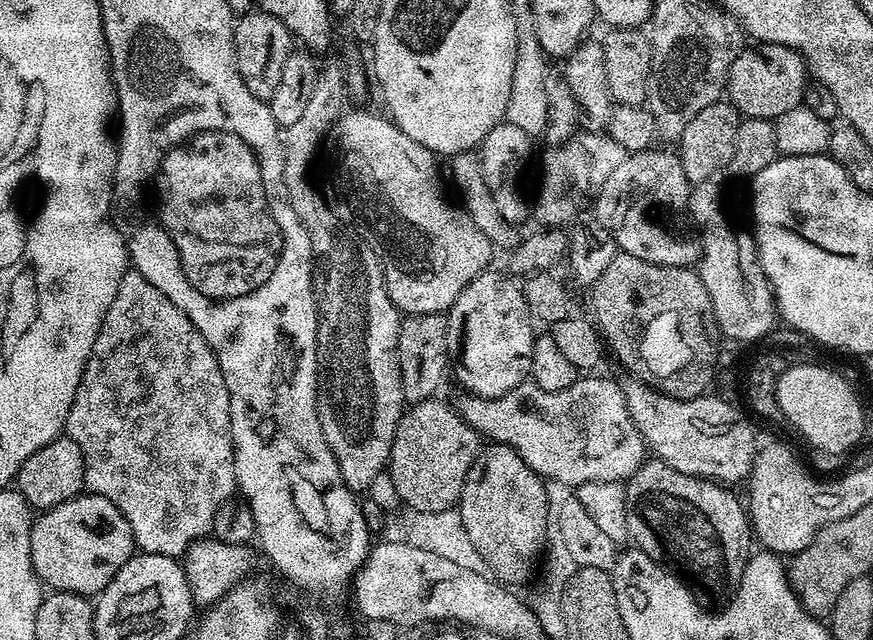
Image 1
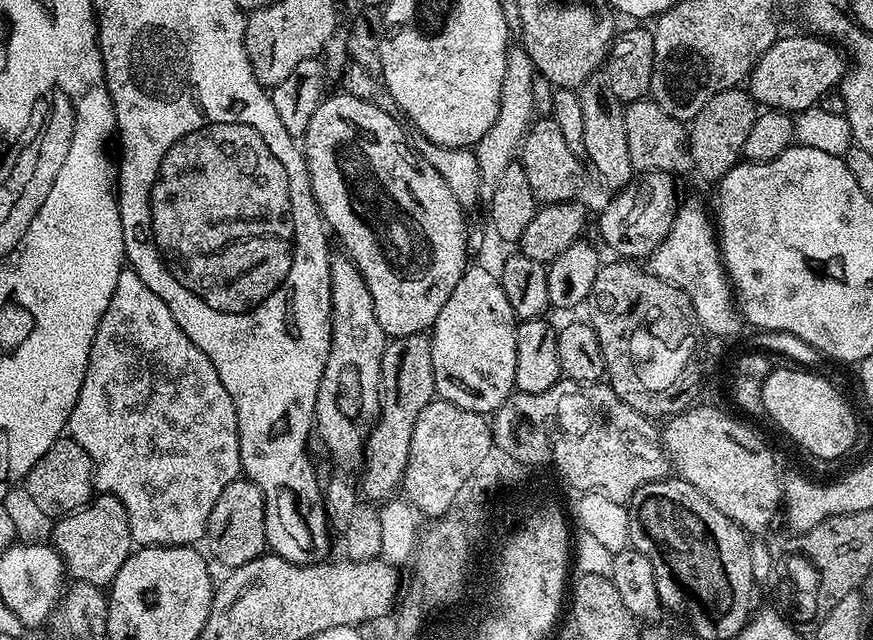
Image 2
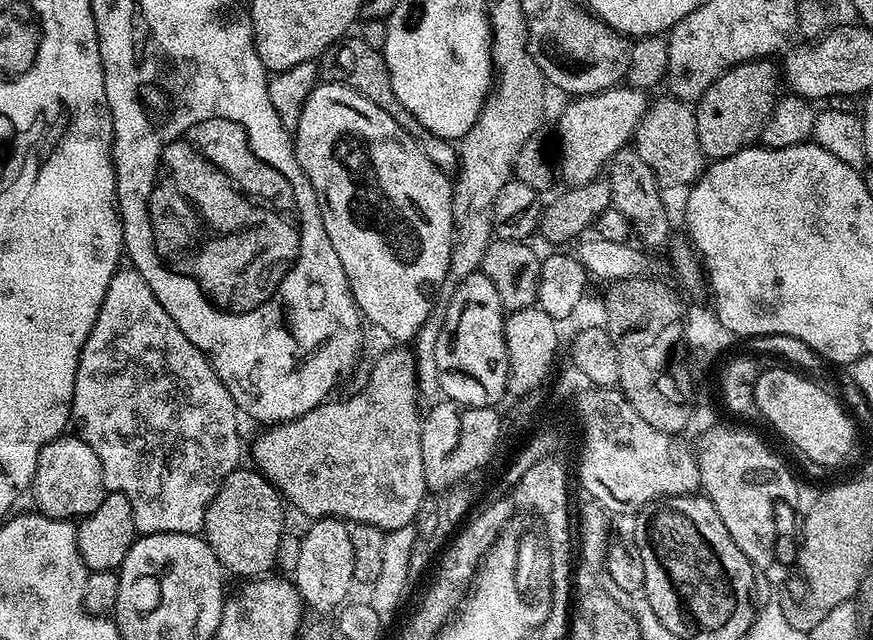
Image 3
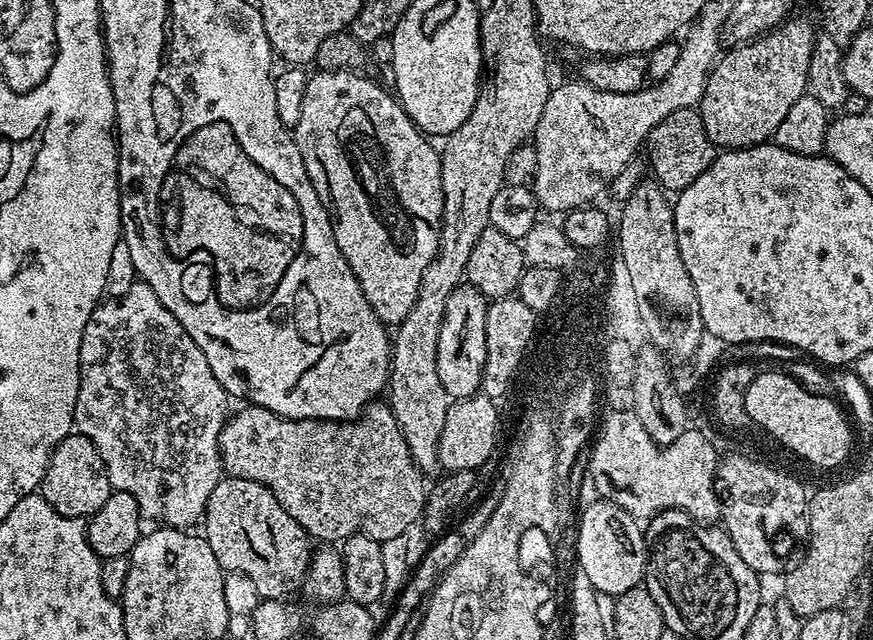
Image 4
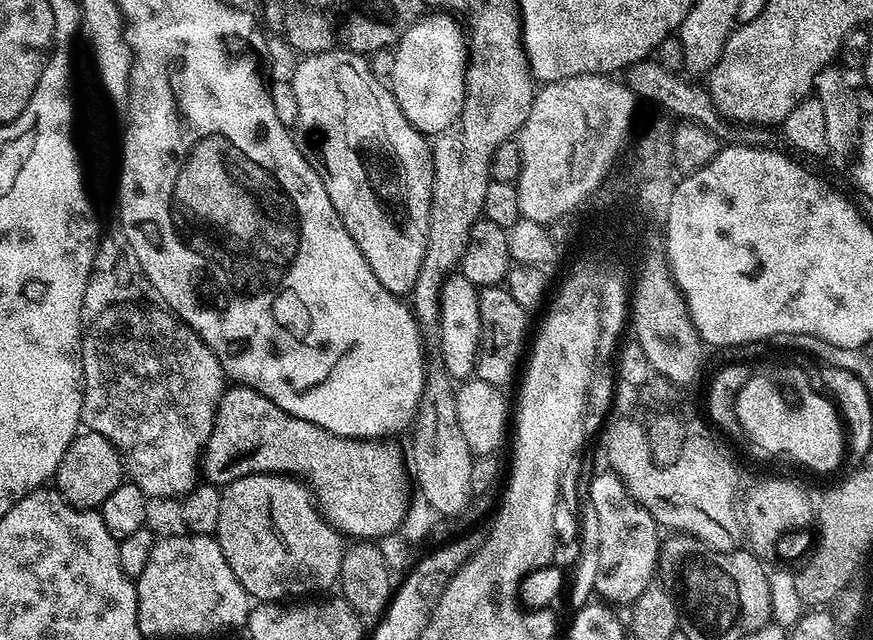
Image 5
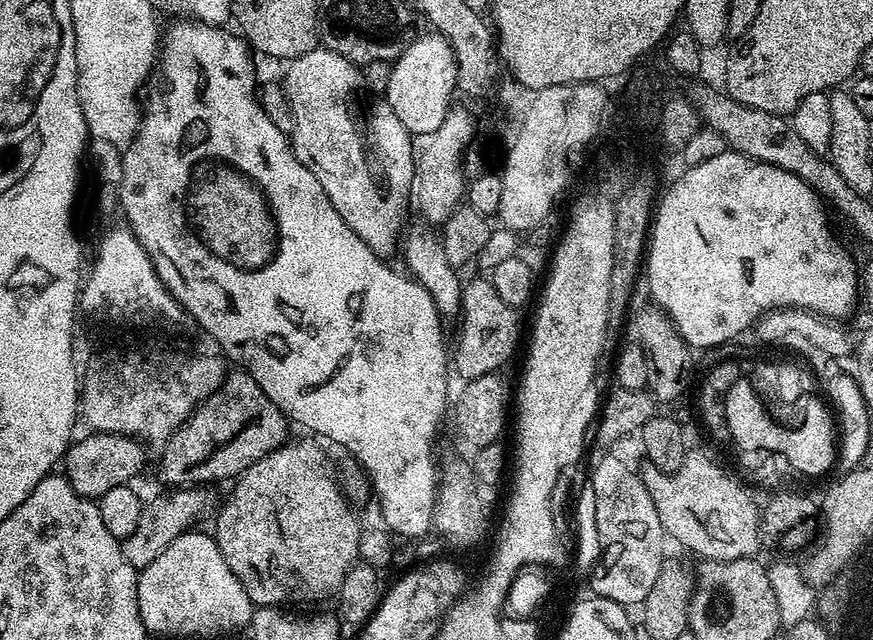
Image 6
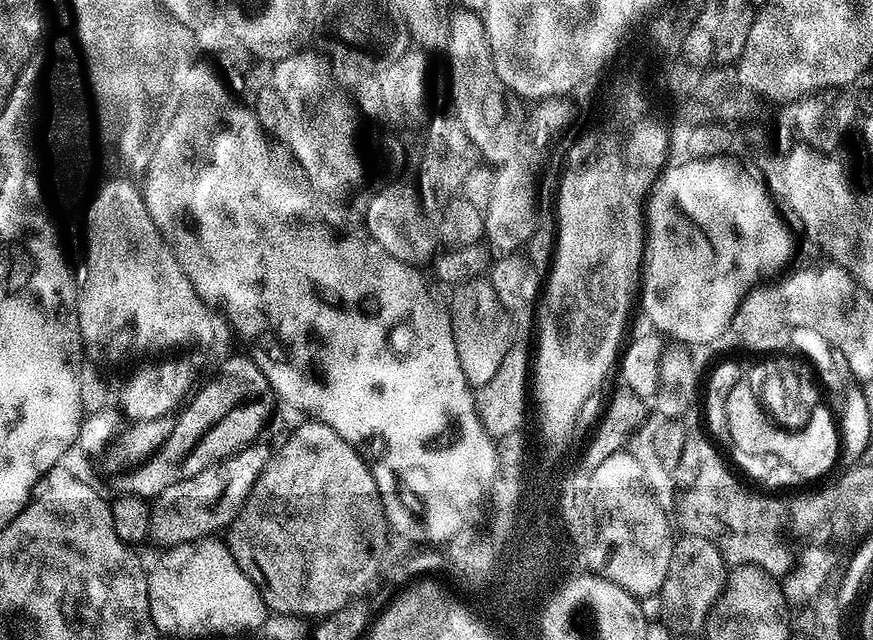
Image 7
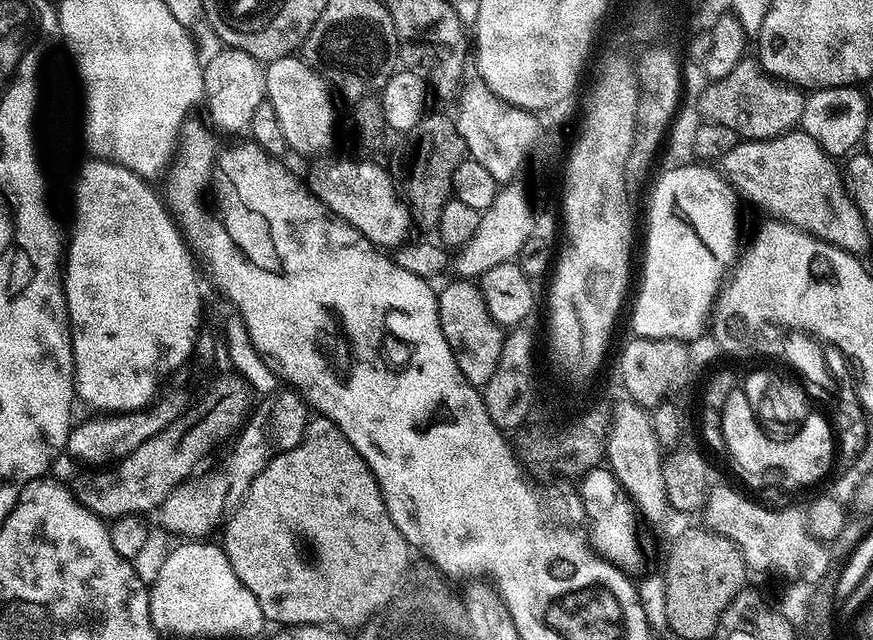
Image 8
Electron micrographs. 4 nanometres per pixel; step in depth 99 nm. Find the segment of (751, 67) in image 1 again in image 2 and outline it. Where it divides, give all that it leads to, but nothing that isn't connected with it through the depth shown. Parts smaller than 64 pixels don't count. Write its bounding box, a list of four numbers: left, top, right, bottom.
[746,34,846,114]

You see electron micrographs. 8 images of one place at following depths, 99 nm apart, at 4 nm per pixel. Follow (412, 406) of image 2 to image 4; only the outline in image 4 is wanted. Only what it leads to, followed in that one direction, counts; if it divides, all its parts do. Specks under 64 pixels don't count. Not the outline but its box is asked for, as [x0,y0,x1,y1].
[220,402,426,542]

